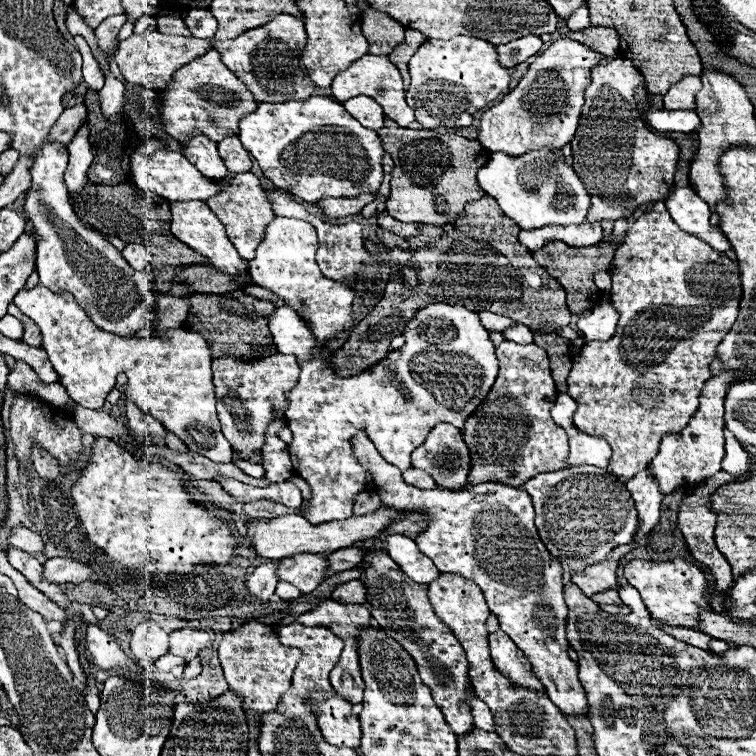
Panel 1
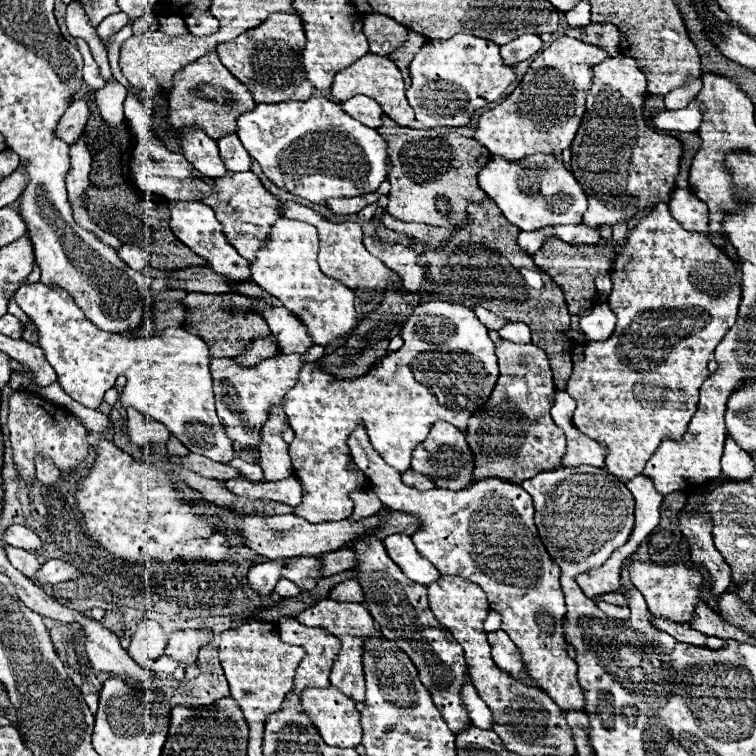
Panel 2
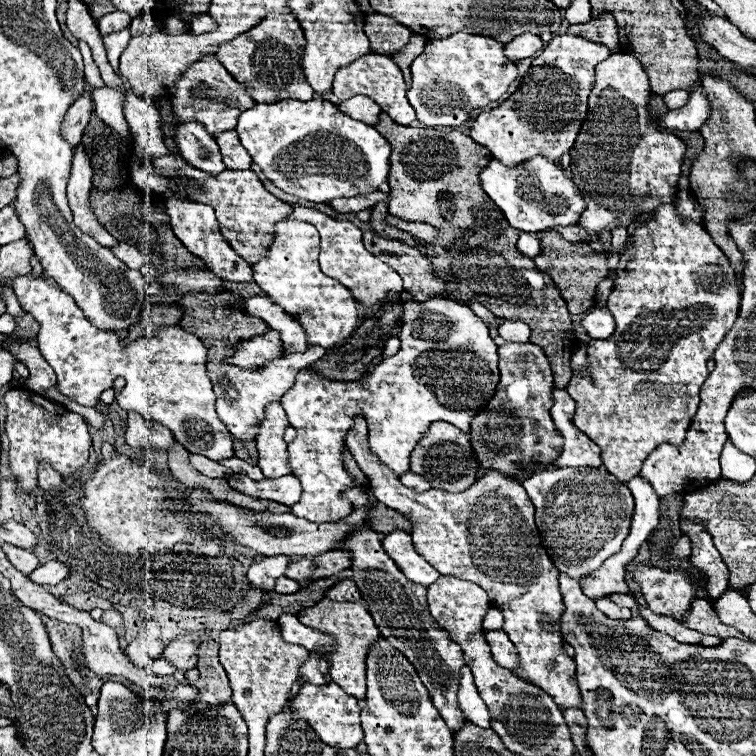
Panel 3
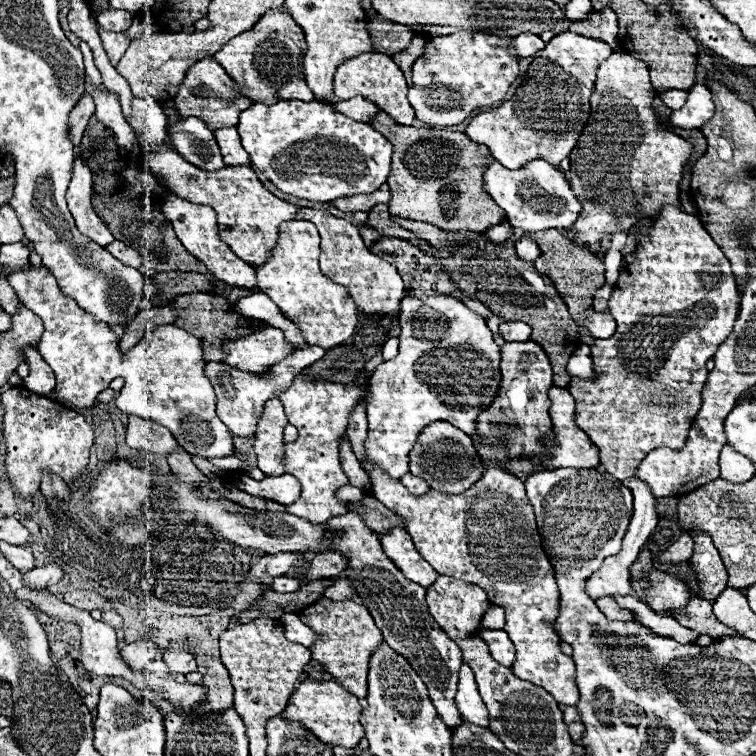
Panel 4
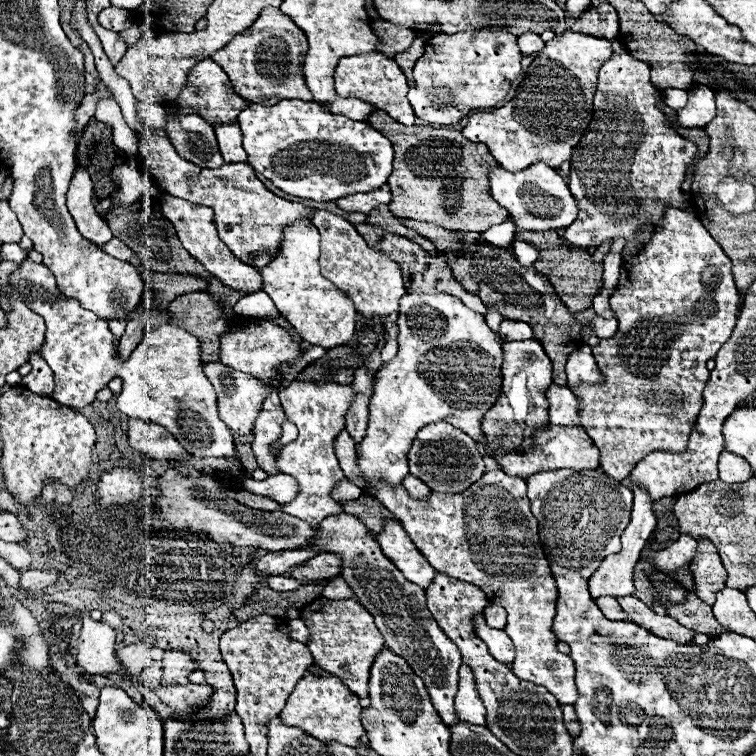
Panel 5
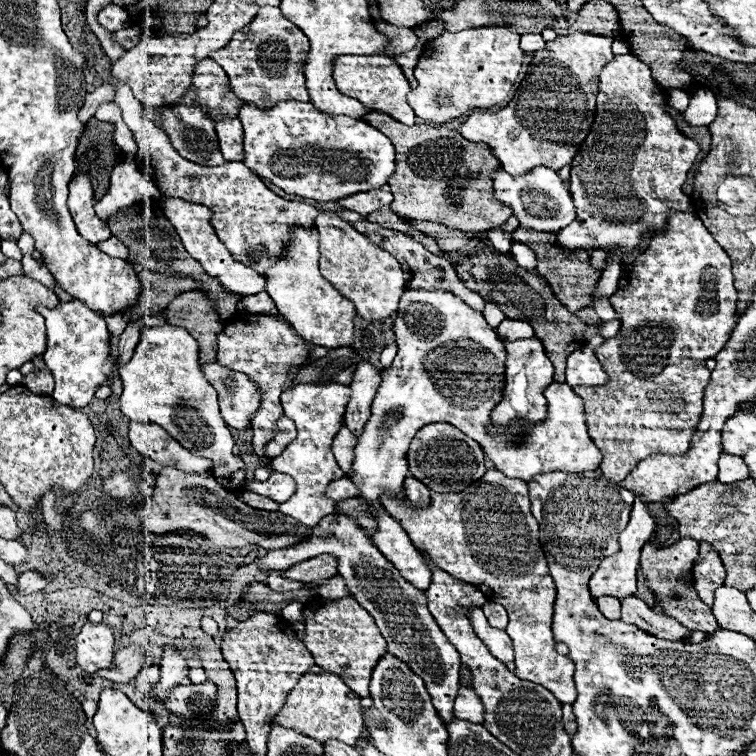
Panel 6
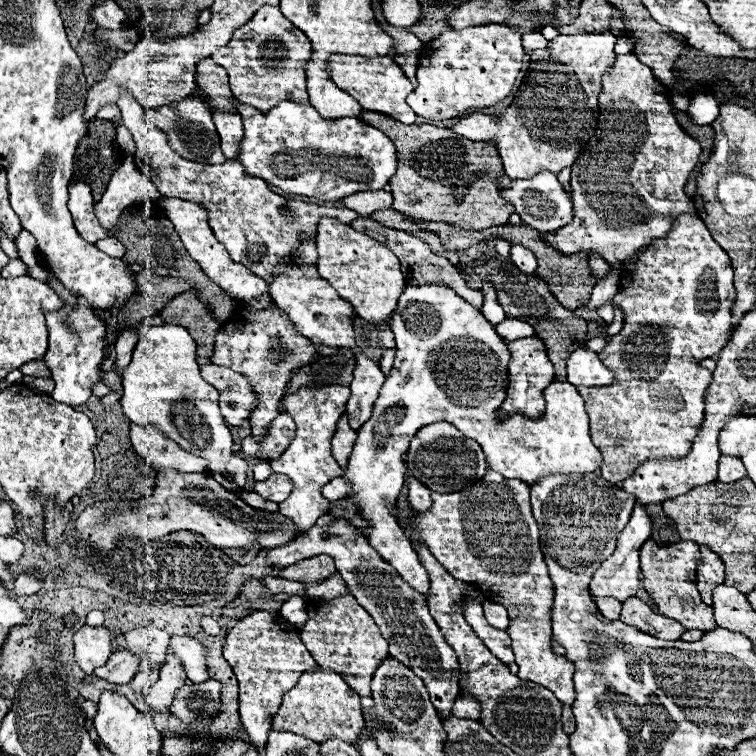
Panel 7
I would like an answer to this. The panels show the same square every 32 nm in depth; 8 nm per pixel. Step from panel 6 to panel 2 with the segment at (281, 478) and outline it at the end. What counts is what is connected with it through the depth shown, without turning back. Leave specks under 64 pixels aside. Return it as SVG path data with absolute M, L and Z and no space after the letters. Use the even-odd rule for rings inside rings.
M294 476L278 482L264 482L264 484L252 484L246 480L232 478L232 480L224 480L224 486L232 494L242 496L246 500L274 500L292 508L296 508L302 502L302 488Z

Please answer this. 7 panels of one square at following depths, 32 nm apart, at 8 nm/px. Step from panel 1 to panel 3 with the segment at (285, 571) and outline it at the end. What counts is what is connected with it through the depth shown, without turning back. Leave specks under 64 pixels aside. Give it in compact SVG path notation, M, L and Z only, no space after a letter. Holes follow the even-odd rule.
M302 556L302 558L294 558L290 562L290 566L286 568L284 576L296 580L302 588L308 588L314 580L312 580L312 574L314 574L314 560L308 558L308 556Z

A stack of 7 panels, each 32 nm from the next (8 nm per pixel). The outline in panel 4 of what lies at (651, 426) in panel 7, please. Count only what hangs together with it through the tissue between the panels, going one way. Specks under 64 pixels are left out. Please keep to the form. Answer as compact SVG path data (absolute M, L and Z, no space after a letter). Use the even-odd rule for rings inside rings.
M664 204L664 208L660 208L660 214L656 220L650 222L648 228L642 228L638 232L638 244L632 252L622 256L622 264L620 264L620 276L614 284L614 292L608 300L608 310L610 314L616 318L616 332L612 338L608 340L596 340L594 344L590 344L590 358L592 358L592 366L594 366L594 380L572 380L568 390L570 394L576 398L576 424L580 430L584 430L590 440L600 448L600 462L606 468L608 474L616 476L618 480L630 480L640 462L644 460L644 456L660 446L670 446L670 448L682 448L686 434L692 426L692 420L696 416L696 412L700 410L700 392L702 386L708 378L708 368L706 362L714 356L716 348L726 340L726 336L732 332L734 322L738 318L738 308L740 308L740 290L736 286L736 278L732 274L730 262L724 256L724 252L714 244L714 240L708 236L708 232L704 230L702 222L694 216L688 216L684 212L680 212L676 206Z

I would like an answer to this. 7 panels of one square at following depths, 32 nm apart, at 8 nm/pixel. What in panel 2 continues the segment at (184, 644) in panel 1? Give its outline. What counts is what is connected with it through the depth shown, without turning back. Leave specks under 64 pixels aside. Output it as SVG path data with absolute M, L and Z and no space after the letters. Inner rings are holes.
M182 630L172 634L168 650L164 655L172 657L179 662L179 666L186 669L191 666L198 656L198 648L212 642L214 634L210 630Z

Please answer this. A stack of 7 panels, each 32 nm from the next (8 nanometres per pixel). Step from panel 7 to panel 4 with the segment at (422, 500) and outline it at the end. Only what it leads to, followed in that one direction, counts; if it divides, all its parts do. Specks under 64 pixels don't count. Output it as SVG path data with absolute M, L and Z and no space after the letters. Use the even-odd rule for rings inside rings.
M406 474L406 476L402 476L400 482L402 482L412 494L416 494L416 496L420 496L420 494L424 494L424 492L430 490L428 482L422 480L422 478L418 478L418 476L414 476L414 474Z

